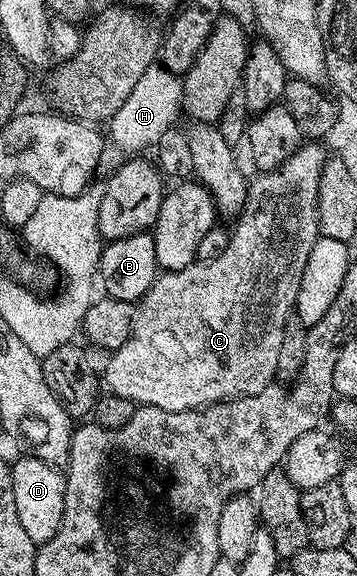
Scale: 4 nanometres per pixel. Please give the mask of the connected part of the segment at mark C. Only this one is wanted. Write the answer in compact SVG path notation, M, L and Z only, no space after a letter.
M304 144L285 164L275 170L265 170L258 175L259 179L252 181L247 189L247 199L243 205L243 213L238 215L231 230L229 248L225 248L217 260L201 262L196 260L192 266L180 270L169 270L160 273L148 288L145 295L137 302L131 320L131 335L108 358L107 367L101 370L101 386L108 394L125 396L125 400L139 406L165 408L165 412L185 412L186 410L201 410L204 406L212 406L215 402L225 402L228 398L244 398L250 394L261 392L265 387L276 381L277 360L280 355L282 336L285 333L286 321L293 315L297 292L301 288L301 276L305 276L305 264L309 264L309 252L313 252L313 244L317 244L321 233L318 222L318 185L321 184L323 165L329 157L328 151L322 150L319 144Z

